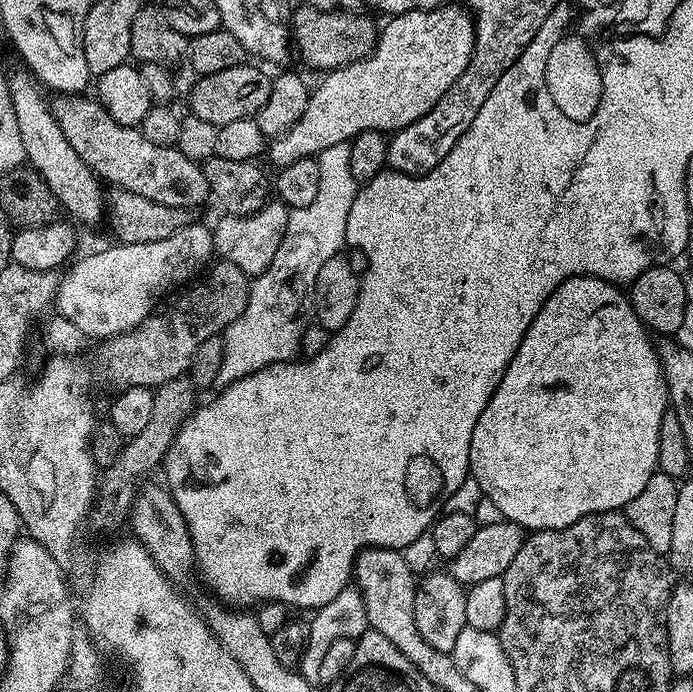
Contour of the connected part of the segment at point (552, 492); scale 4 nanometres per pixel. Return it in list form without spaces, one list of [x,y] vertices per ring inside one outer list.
[[[575,276],[559,284],[554,294],[546,298],[542,310],[538,310],[534,322],[530,322],[530,330],[526,330],[526,338],[522,338],[518,354],[514,354],[510,366],[506,366],[506,374],[502,374],[502,382],[498,382],[494,398],[490,398],[486,410],[478,414],[478,422],[474,422],[474,434],[470,438],[468,471],[471,479],[478,482],[478,486],[484,491],[484,498],[498,506],[505,520],[517,523],[525,530],[554,530],[570,526],[590,514],[627,509],[628,503],[638,498],[642,486],[646,486],[653,472],[657,471],[658,426],[662,426],[662,418],[670,408],[660,353],[657,345],[652,345],[651,338],[653,339],[649,329],[645,328],[632,309],[627,295],[610,280],[600,280],[596,276]]]

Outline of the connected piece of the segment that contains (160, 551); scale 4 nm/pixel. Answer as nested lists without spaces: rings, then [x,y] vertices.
[[[167,487],[144,488],[137,491],[135,500],[132,501],[130,513],[131,535],[143,544],[144,548],[154,558],[162,575],[171,580],[173,585],[181,586],[191,578],[192,572],[197,571],[196,548],[190,538],[190,530],[182,510],[174,502],[171,492]]]

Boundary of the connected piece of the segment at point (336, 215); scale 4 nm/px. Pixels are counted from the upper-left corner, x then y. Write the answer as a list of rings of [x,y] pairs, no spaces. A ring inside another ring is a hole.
[[[350,143],[339,144],[338,146],[330,146],[326,150],[322,150],[316,156],[318,162],[319,181],[318,194],[314,198],[314,202],[310,202],[310,206],[302,206],[301,208],[293,208],[289,211],[288,221],[286,222],[286,234],[282,238],[282,246],[278,246],[278,254],[274,254],[274,262],[270,262],[270,266],[265,272],[261,272],[255,277],[248,286],[248,301],[246,302],[246,310],[242,310],[242,314],[238,314],[238,318],[234,318],[234,322],[230,322],[230,326],[224,329],[222,337],[224,340],[224,353],[222,354],[221,369],[218,370],[216,384],[227,386],[238,382],[242,378],[246,378],[250,374],[254,374],[258,370],[262,370],[271,364],[280,364],[284,360],[291,360],[300,352],[300,343],[302,342],[303,331],[306,330],[310,321],[313,319],[312,299],[314,298],[314,282],[318,278],[318,270],[322,270],[322,265],[330,262],[330,258],[341,255],[342,249],[346,244],[346,218],[350,214],[350,206],[354,206],[354,198],[358,191],[358,181],[356,180],[352,169],[350,168]]]

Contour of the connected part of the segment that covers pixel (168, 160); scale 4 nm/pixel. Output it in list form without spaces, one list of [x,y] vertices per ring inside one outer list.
[[[56,94],[51,97],[50,105],[58,126],[62,126],[62,134],[66,134],[66,142],[74,146],[74,154],[90,166],[90,170],[109,185],[124,188],[130,194],[142,194],[142,198],[150,198],[150,202],[162,202],[162,206],[178,206],[179,208],[199,209],[204,199],[209,199],[210,191],[203,167],[197,161],[186,158],[180,149],[173,146],[155,145],[146,138],[139,127],[123,128],[101,106],[99,99],[88,94]]]

